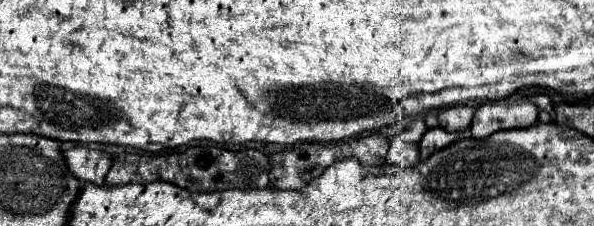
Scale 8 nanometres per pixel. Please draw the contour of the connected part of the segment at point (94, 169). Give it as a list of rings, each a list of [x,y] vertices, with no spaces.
[[[77,145],[69,151],[63,151],[63,159],[67,161],[69,171],[81,179],[95,185],[105,183],[105,175],[111,167],[111,155],[101,149],[91,149],[85,145]]]

